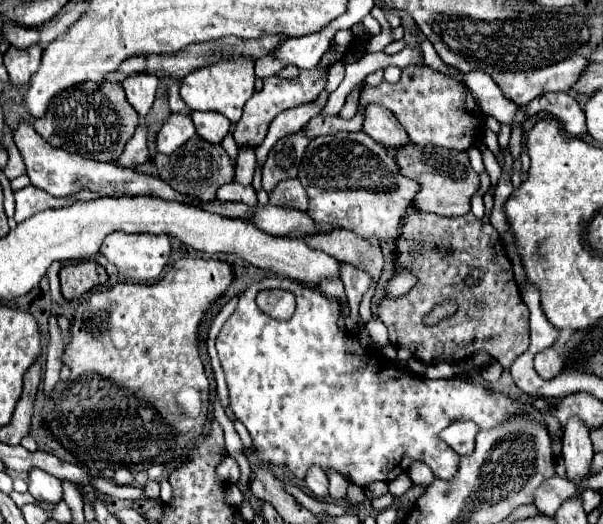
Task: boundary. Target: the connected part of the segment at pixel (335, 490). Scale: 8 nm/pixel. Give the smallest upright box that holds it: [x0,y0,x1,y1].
[328,469,350,499]

